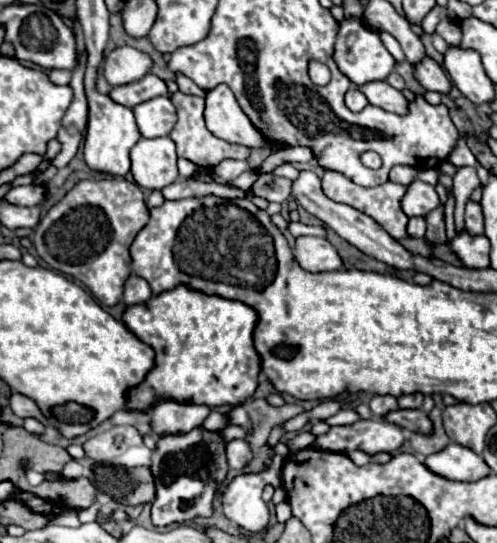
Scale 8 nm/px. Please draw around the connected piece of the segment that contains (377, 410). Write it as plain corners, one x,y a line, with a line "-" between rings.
374,395
370,399
370,409
378,417
386,415
388,411
394,411
396,407
398,407
398,403
396,403
396,397
392,397
392,395

